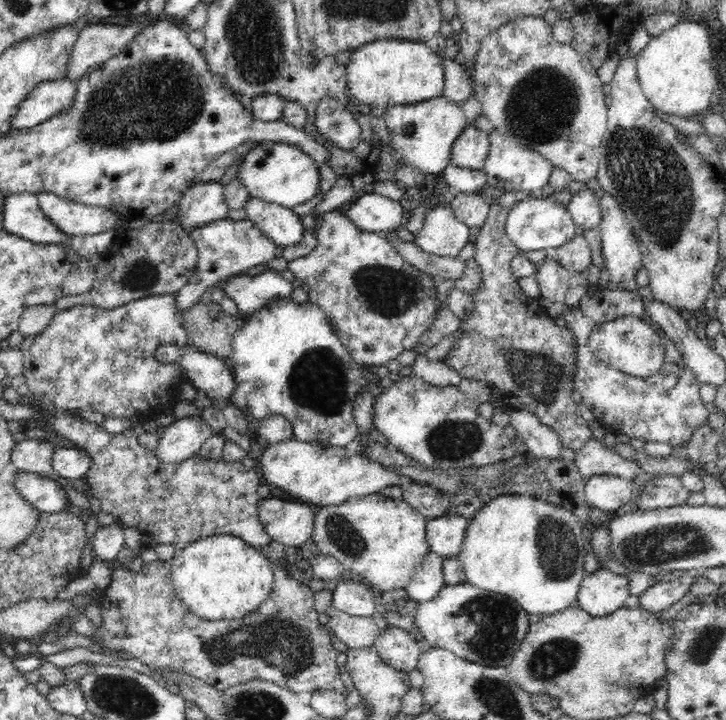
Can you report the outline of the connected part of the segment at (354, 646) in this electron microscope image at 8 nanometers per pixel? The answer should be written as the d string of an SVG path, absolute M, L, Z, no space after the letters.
M330 605L325 614L329 616L328 629L342 641L342 644L346 646L347 650L360 650L362 648L368 648L372 646L380 632L377 624L371 616L353 617L345 612L336 609L333 605Z

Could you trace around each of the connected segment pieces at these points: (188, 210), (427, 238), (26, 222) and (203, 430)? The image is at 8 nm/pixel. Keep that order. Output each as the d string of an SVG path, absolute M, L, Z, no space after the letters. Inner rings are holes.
M220 181L192 185L179 201L178 223L188 234L192 229L208 225L228 216L224 187Z
M444 204L426 214L422 229L414 234L414 242L424 252L454 258L470 242L468 230L469 226Z
M10 194L3 208L3 229L36 244L68 244L69 235L60 232L40 209L38 196ZM67 242L67 243L66 243Z
M201 417L175 419L168 427L160 430L154 452L162 463L180 464L186 458L198 457L201 447L213 435L214 431Z

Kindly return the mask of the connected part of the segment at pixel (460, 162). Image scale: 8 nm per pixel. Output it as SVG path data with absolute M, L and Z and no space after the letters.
M470 123L456 138L450 162L458 168L483 170L489 146L489 135Z

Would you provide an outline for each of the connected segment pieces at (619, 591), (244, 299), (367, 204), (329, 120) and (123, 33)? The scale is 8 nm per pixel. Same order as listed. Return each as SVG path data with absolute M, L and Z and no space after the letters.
M600 566L582 579L576 605L585 610L590 616L606 616L625 606L624 601L629 595L630 589L627 575L614 574L613 571Z
M272 268L254 276L240 273L217 285L226 297L234 300L244 318L272 301L290 297L295 289L280 271Z
M372 191L358 197L344 214L360 230L371 233L386 234L405 223L400 201L393 202Z
M334 97L321 98L315 112L315 125L324 140L340 150L354 150L360 142L358 121Z
M135 21L127 25L86 24L71 50L64 78L78 82L84 75L101 67L106 60L122 53L143 26Z

